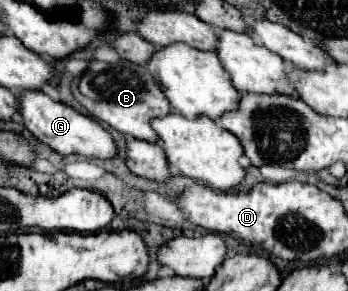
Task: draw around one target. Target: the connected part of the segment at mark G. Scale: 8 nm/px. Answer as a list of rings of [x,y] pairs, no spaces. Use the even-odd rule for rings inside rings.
[[[22,90],[16,94],[16,98],[18,98],[18,110],[20,110],[24,126],[40,142],[48,144],[52,150],[60,154],[82,154],[82,156],[94,156],[94,158],[112,158],[116,154],[116,146],[110,132],[104,130],[94,118],[80,114],[68,104],[54,102],[50,96],[46,96],[40,90]]]

